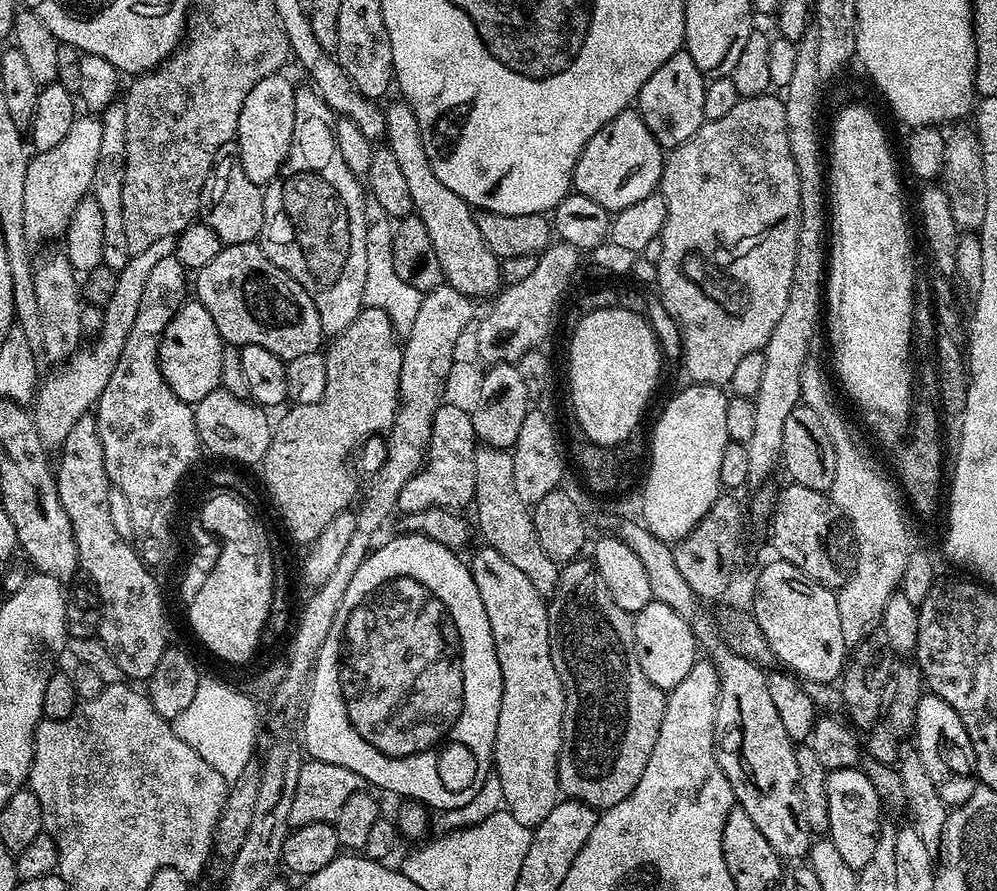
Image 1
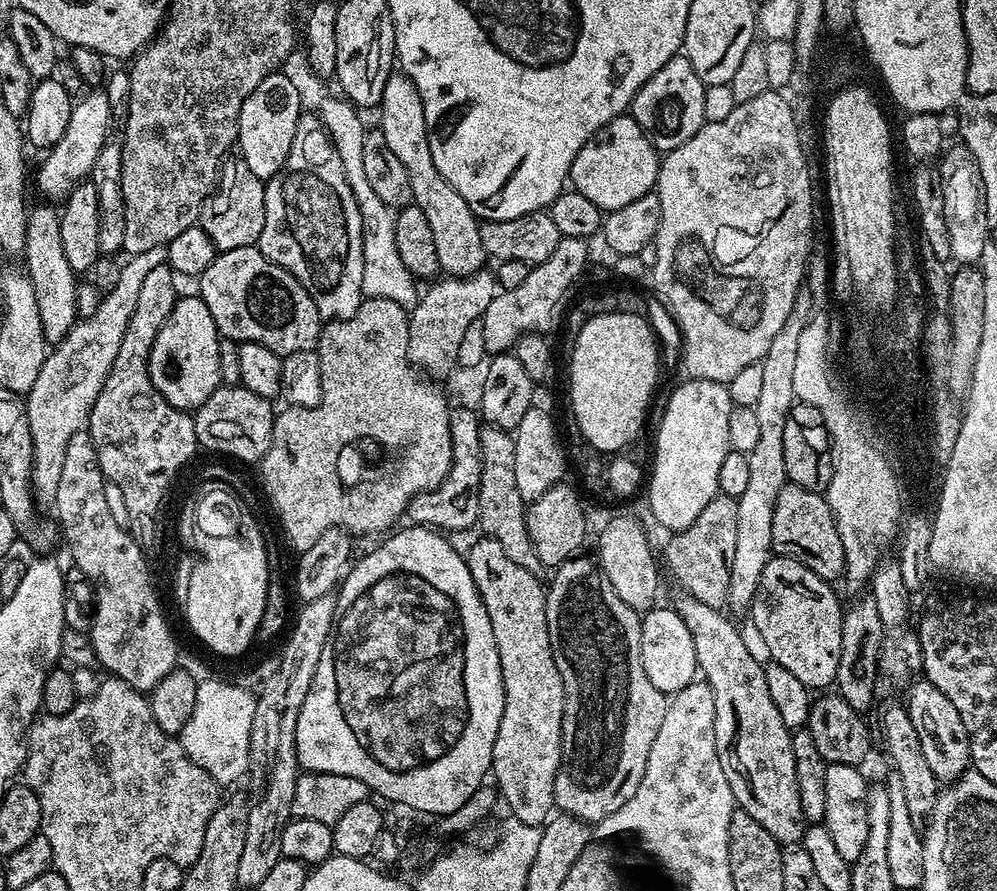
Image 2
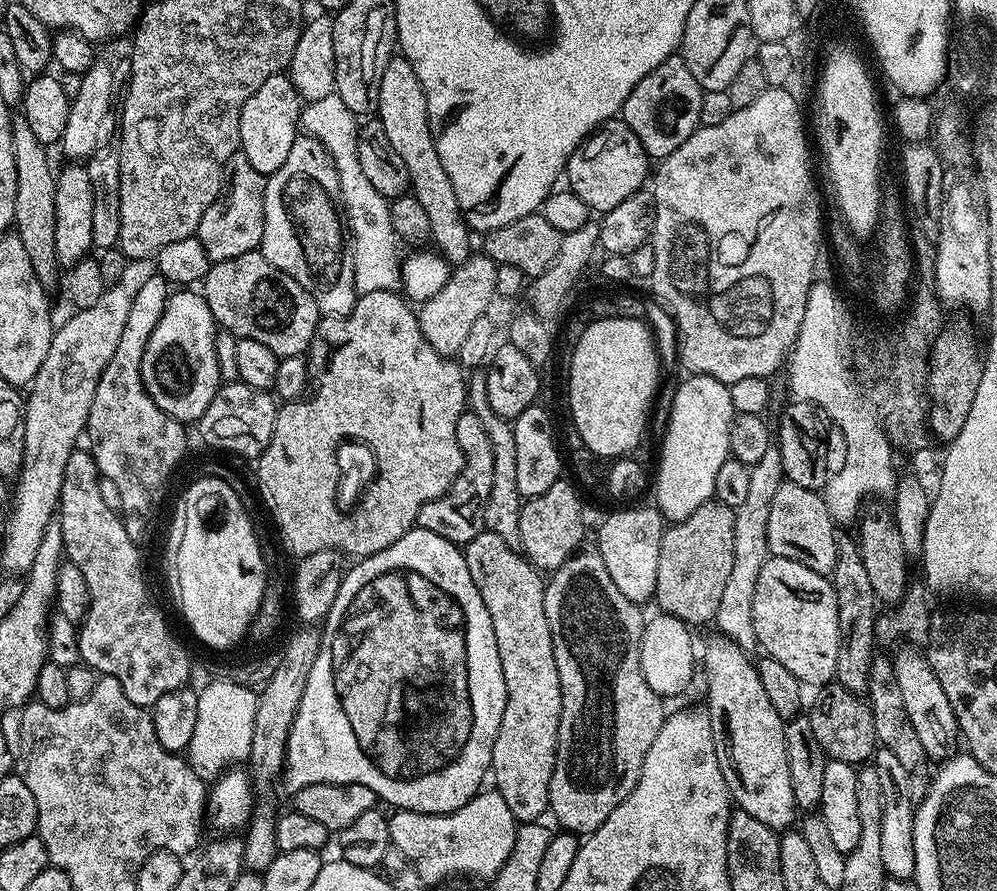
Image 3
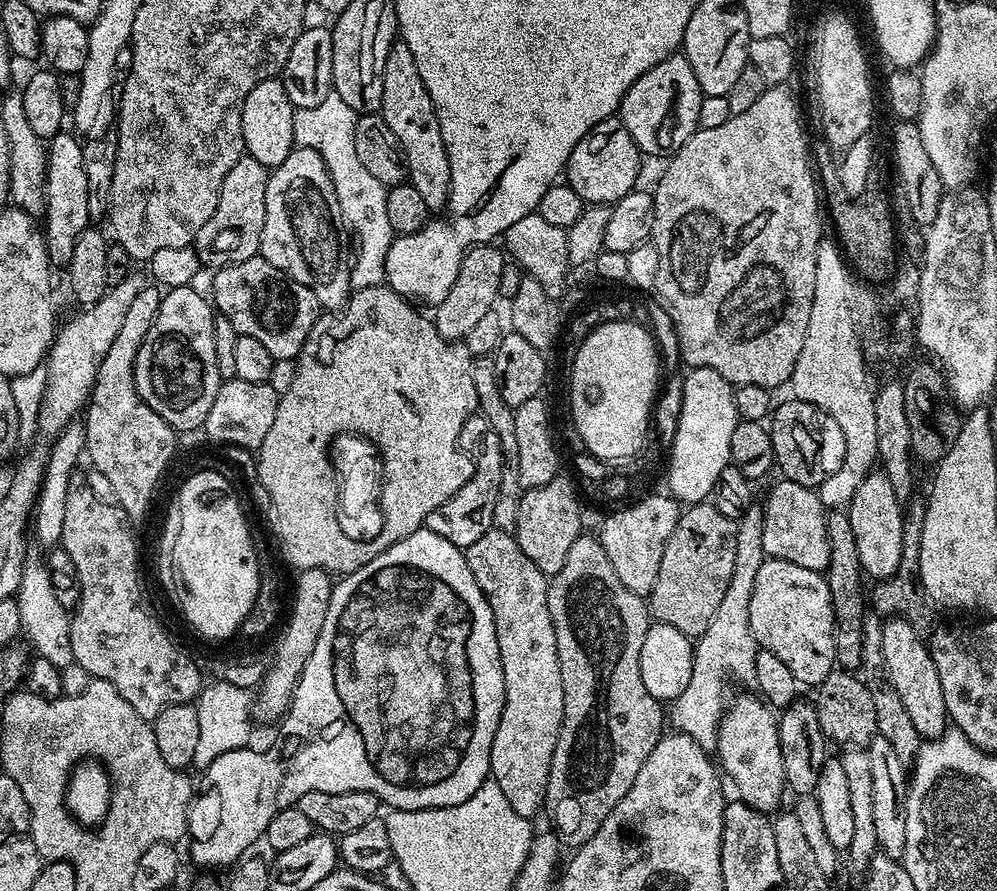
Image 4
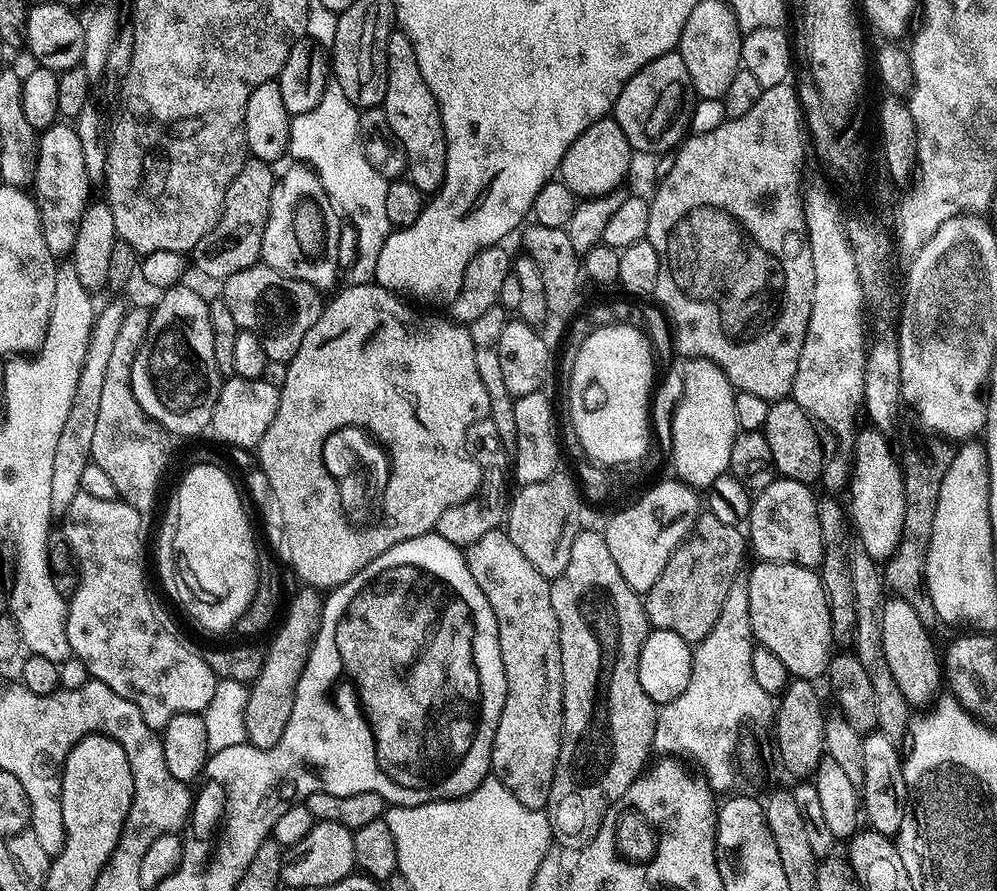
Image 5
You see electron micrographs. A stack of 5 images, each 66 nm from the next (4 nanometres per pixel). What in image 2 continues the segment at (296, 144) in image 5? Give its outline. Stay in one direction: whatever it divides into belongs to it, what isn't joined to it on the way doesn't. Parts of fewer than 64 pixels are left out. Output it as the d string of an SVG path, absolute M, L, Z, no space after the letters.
M335 94L324 100L318 107L318 115L332 139L332 145L338 150L338 158L342 158L342 170L346 170L346 182L354 194L354 202L358 204L358 214L362 214L362 290L365 297L390 298L390 302L398 302L405 306L415 305L418 299L417 281L406 270L402 258L398 255L398 245L394 243L394 226L396 212L374 194L366 179L366 165L362 163L362 142L366 124L360 121L361 113L355 104L351 104L343 95Z

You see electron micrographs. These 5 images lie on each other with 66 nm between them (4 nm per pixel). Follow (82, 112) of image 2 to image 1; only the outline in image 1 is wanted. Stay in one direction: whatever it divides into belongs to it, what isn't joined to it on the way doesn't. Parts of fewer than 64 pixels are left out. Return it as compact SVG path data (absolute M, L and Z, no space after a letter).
M77 115L74 126L54 150L36 152L29 159L26 186L22 194L24 211L24 239L35 246L43 240L59 241L68 228L78 202L89 195L94 182L94 165L98 163L98 149L102 147L102 123L95 115Z

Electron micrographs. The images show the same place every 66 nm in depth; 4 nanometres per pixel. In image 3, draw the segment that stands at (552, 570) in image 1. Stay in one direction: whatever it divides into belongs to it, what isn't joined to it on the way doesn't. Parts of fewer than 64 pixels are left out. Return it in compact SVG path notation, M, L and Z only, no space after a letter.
M473 371L466 380L468 386L467 411L478 414L482 418L482 427L486 430L486 438L490 438L490 446L494 450L494 482L490 485L490 496L486 498L484 507L484 527L489 532L498 534L507 544L519 545L518 518L522 497L518 490L518 457L514 446L514 430L509 421L504 420L490 406L490 398L486 398L486 378L484 372Z

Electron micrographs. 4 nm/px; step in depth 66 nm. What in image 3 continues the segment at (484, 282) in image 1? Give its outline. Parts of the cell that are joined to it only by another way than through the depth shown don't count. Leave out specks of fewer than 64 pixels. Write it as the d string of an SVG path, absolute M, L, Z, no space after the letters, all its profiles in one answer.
M402 54L392 55L386 62L386 70L382 70L382 86L378 90L378 119L382 126L386 126L386 135L390 138L388 144L398 150L402 162L406 162L406 170L410 170L410 192L418 198L430 221L431 243L437 244L433 245L449 265L455 266L467 260L474 252L474 236L460 213L450 174L446 174L446 166L442 166L442 158L438 158L422 82L418 82L414 66L410 66L410 62Z

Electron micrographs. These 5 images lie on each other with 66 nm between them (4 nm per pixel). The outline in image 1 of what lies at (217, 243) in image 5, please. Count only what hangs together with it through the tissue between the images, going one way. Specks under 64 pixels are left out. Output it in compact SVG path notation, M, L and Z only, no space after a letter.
M221 154L212 165L212 173L200 191L199 219L214 234L218 234L221 245L251 244L257 239L264 225L264 194L261 185L246 178L239 155Z

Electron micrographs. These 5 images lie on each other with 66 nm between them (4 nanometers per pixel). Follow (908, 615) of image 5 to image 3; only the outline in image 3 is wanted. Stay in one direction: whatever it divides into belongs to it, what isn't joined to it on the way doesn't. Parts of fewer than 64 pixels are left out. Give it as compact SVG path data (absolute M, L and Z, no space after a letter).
M912 646L900 647L904 648L898 649L891 661L896 681L902 690L902 702L906 702L906 714L910 714L910 722L914 722L922 750L926 750L933 761L943 762L957 751L956 740L958 744L961 739L954 706L950 706L950 698L946 698L946 690L942 690L942 682L938 682L938 674L934 674L927 655Z

